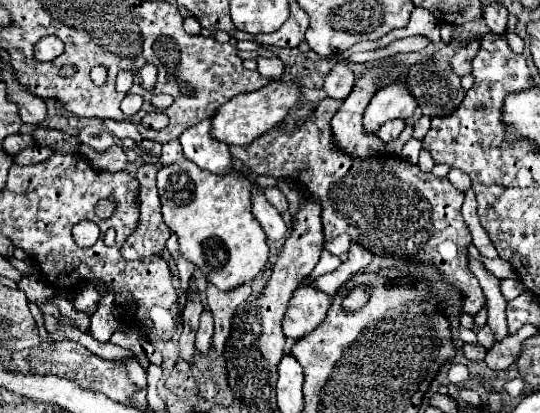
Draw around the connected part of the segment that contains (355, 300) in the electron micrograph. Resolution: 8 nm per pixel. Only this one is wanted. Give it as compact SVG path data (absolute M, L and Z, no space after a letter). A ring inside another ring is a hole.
M359 285L359 287L353 287L347 291L347 295L343 297L343 303L341 303L341 309L343 311L359 311L367 299L369 299L369 287L367 285Z

